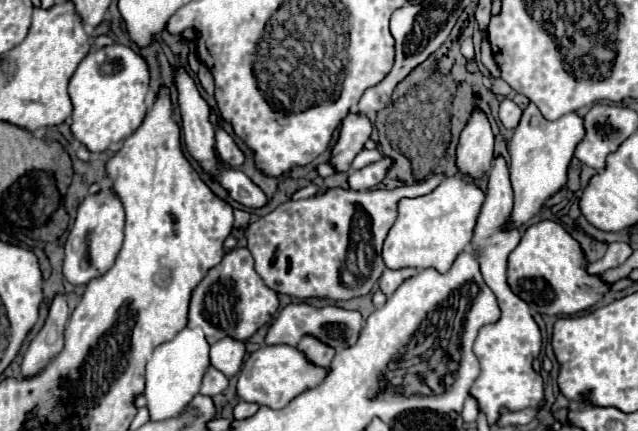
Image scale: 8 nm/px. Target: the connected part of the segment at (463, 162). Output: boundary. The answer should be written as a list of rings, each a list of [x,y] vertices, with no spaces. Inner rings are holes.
[[[475,110],[459,138],[457,170],[469,180],[479,180],[491,170],[493,156],[493,132],[489,120],[483,112]]]

